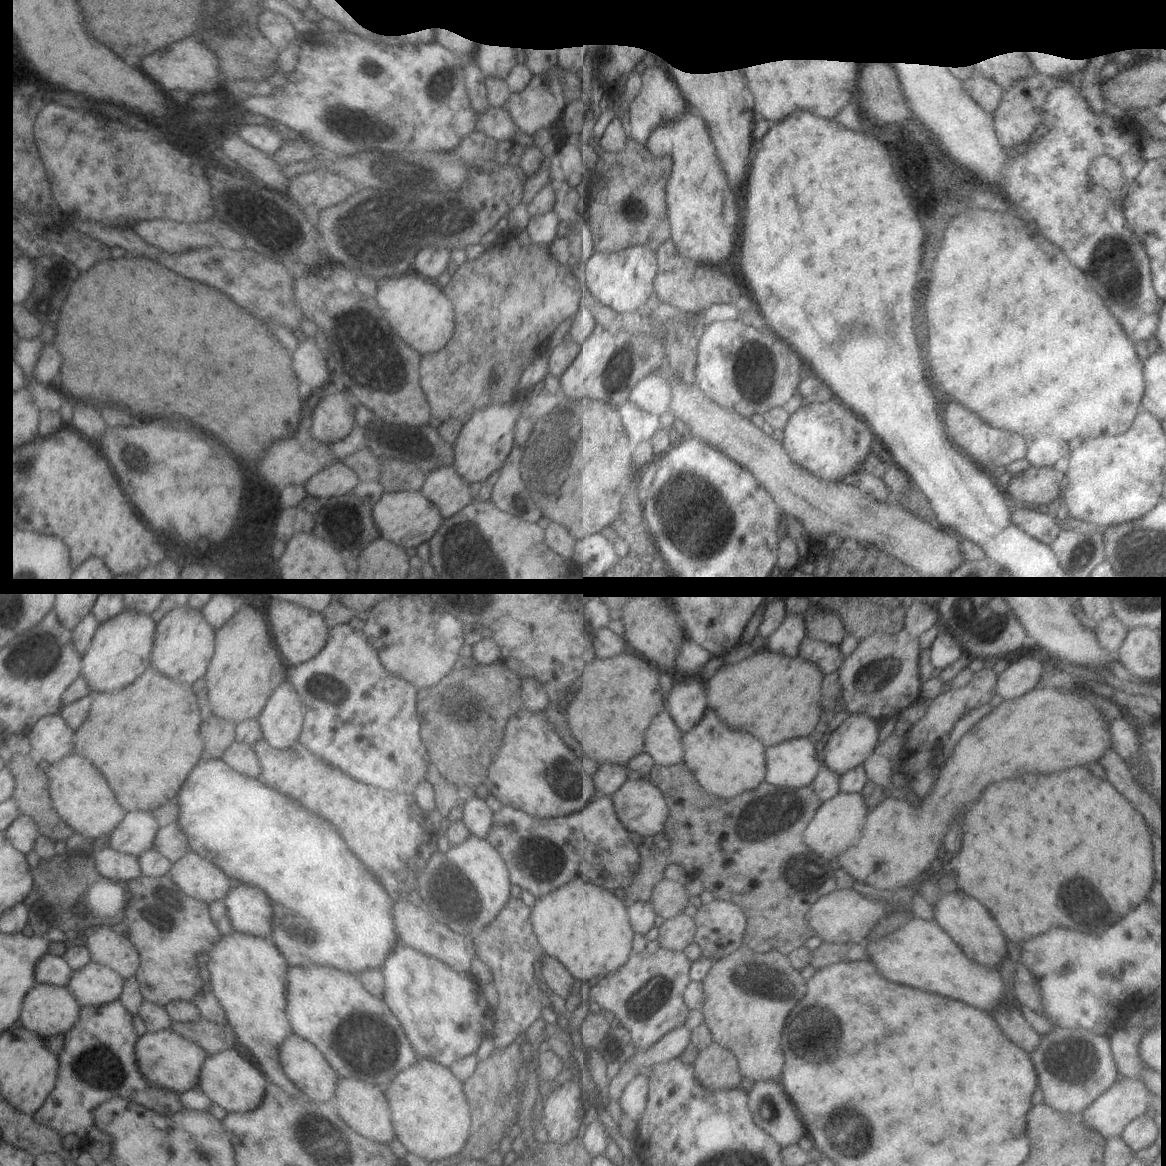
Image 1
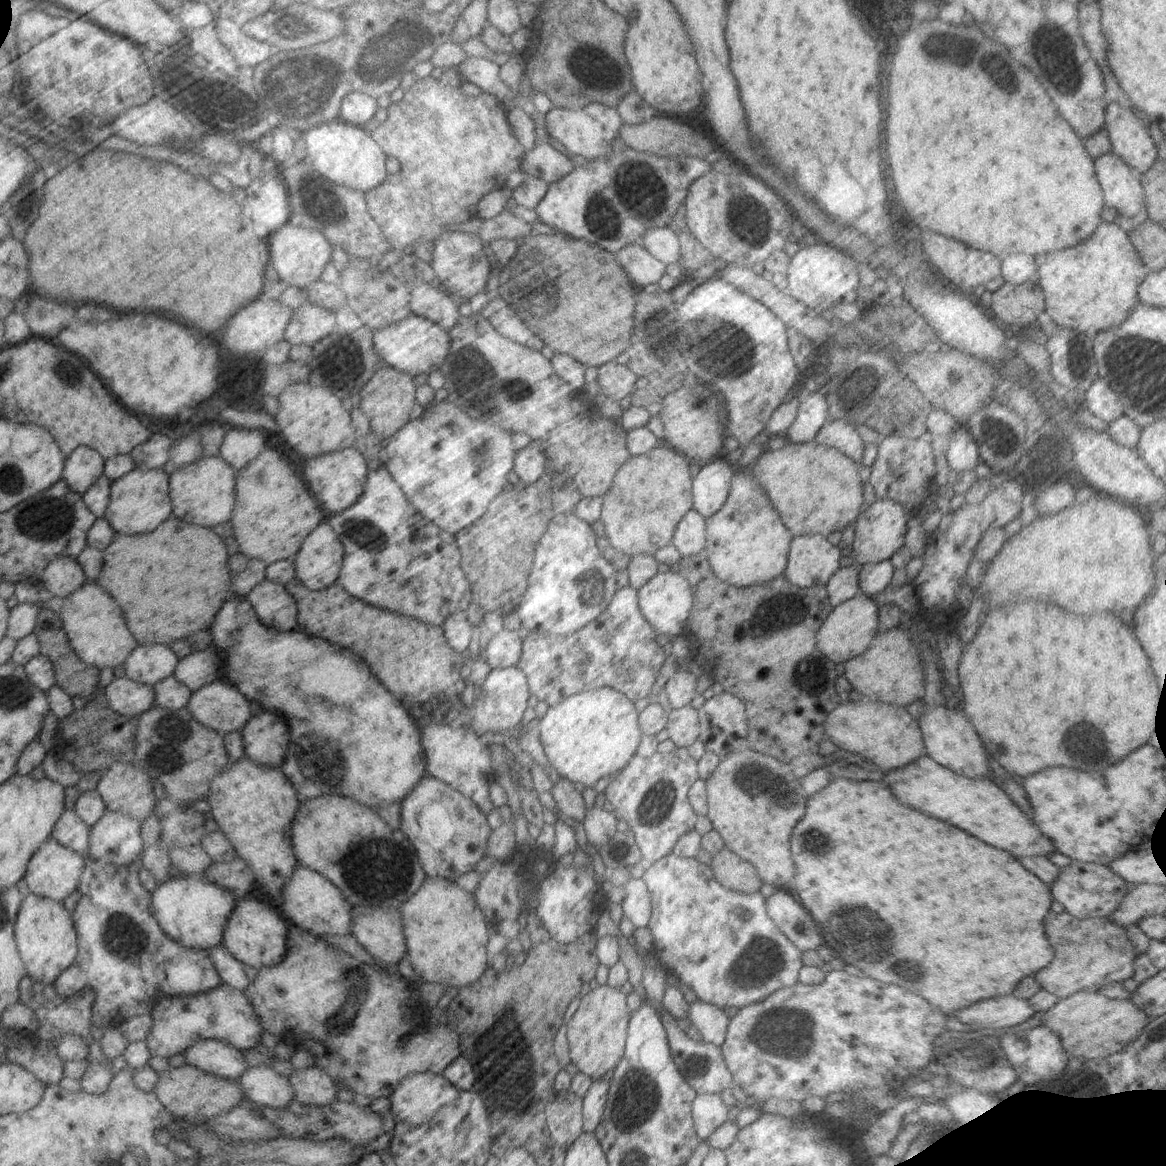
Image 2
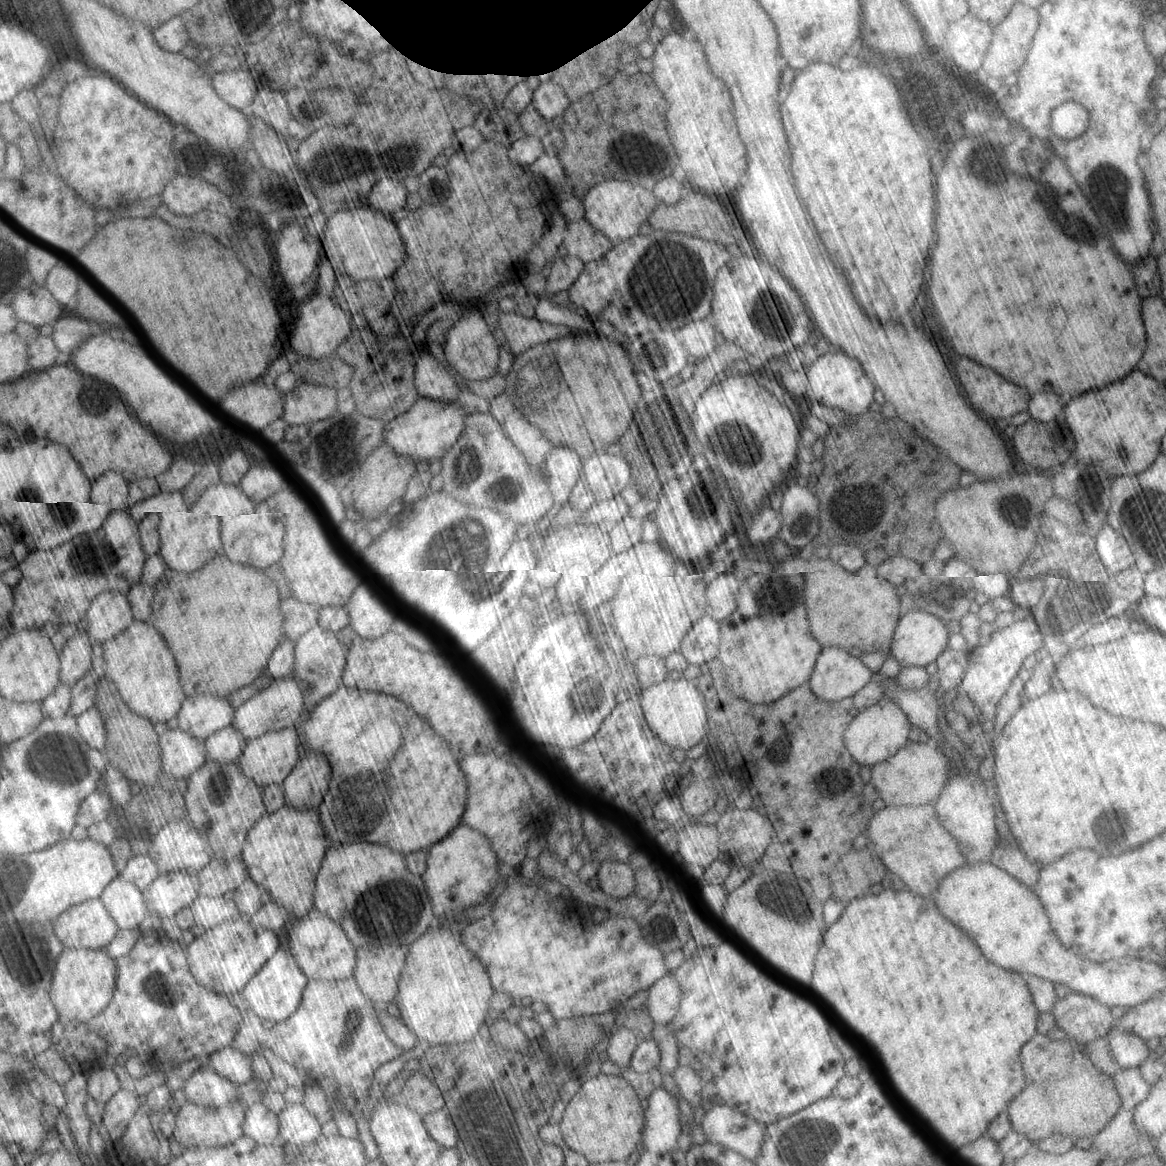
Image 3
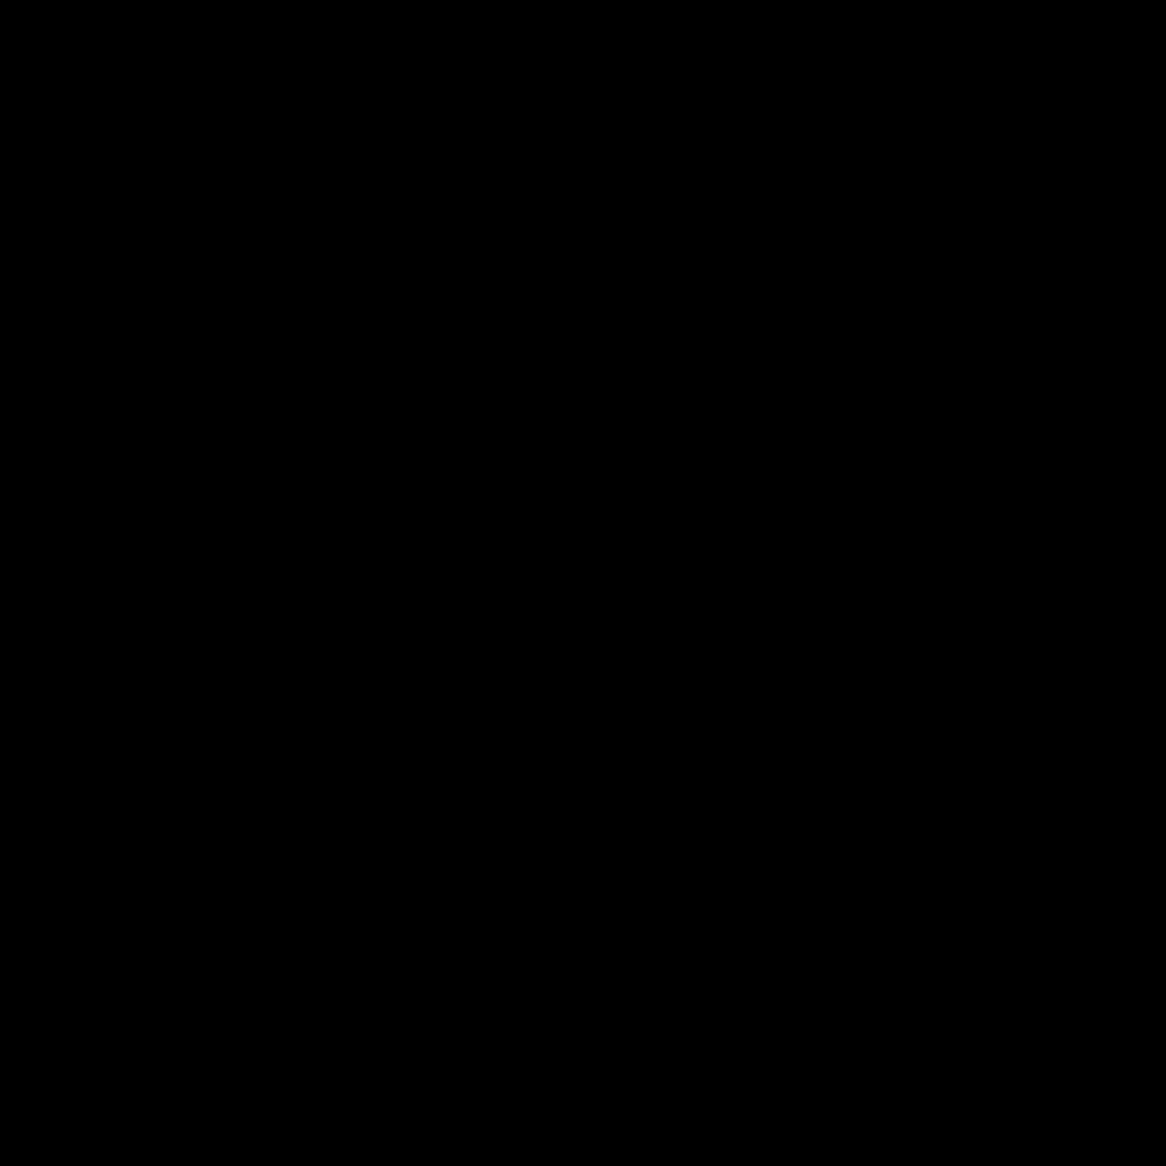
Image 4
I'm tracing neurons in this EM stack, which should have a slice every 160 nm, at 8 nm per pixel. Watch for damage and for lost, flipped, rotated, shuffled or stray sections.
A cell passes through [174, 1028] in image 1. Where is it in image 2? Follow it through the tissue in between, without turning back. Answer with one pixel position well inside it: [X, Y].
[236, 877]

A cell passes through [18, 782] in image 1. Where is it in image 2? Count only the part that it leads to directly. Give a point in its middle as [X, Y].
[79, 679]

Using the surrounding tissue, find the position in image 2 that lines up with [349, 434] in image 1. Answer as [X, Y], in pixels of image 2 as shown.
[316, 279]

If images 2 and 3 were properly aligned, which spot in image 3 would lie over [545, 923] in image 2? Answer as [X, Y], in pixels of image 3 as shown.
[558, 992]

